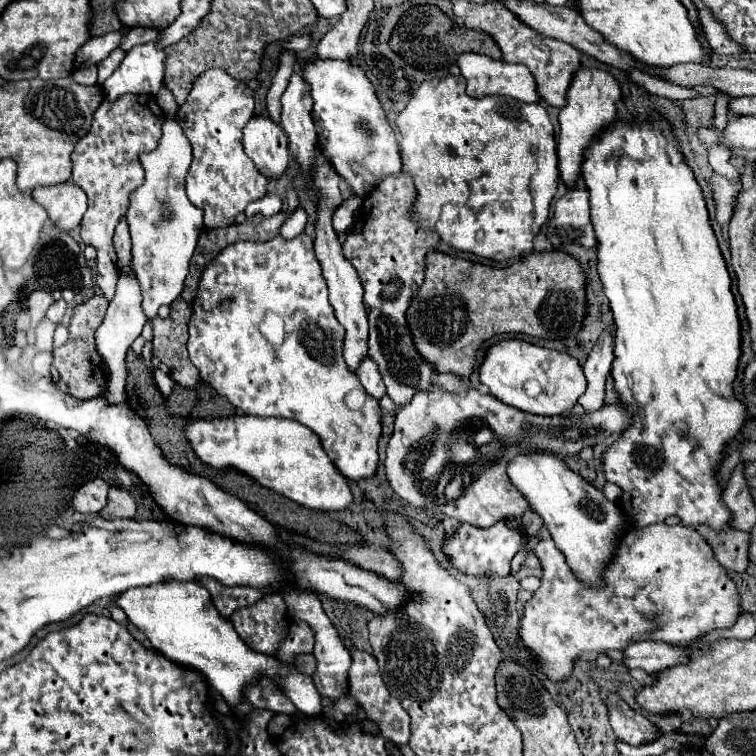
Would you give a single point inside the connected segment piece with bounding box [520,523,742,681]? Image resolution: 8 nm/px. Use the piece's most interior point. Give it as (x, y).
(663, 583)

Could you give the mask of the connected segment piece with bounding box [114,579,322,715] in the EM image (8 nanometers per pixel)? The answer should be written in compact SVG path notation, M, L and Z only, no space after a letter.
M162 581L162 583L154 583L150 587L134 587L128 589L124 593L120 593L114 603L128 615L128 619L150 639L152 647L162 653L164 657L170 657L170 661L194 669L198 673L204 675L204 679L220 691L220 695L228 701L230 707L234 707L236 703L240 703L242 697L242 689L256 681L260 675L268 675L272 679L276 679L280 683L280 689L290 697L290 701L296 705L298 711L306 713L306 715L316 715L322 711L322 697L318 693L318 689L312 683L312 677L296 671L292 665L282 665L278 663L274 657L270 655L262 655L262 653L254 653L234 631L232 623L228 619L222 619L220 613L214 609L212 601L210 601L210 593L204 585L200 585L198 581Z

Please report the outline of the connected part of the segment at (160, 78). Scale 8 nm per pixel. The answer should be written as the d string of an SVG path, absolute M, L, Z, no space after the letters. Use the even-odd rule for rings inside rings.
M156 41L130 49L102 87L106 99L118 99L124 93L156 95L164 83L164 61L166 53Z

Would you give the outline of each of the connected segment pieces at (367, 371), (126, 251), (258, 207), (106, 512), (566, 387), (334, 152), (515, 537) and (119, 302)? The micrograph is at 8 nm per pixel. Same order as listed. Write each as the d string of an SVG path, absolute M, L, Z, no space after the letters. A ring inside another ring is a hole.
M370 359L362 361L362 365L358 367L358 373L356 373L356 375L358 375L362 387L366 389L366 393L368 393L370 397L374 397L374 399L378 399L378 401L384 397L386 387L384 387L384 383L382 383L382 377L380 377L378 367L374 365L374 361L370 361Z
M126 219L122 223L118 223L116 233L114 233L114 247L116 247L116 255L118 255L118 269L124 275L132 275L132 267L130 267L130 233L128 233L128 225Z
M264 195L262 199L250 203L244 213L246 213L246 217L252 217L254 213L260 213L264 217L272 217L280 211L282 211L282 199L278 195Z
M110 487L108 505L100 511L102 519L132 519L136 513L136 503L132 495L122 487Z
M504 339L488 349L480 367L480 381L498 401L534 415L564 415L586 391L582 367L572 355L530 345L520 339Z
M314 59L302 69L302 79L308 83L310 97L314 101L312 119L318 133L318 149L322 151L326 161L334 167L334 171L354 189L358 197L366 197L370 191L376 189L376 185L382 179L390 175L398 175L402 171L402 159L400 159L396 135L388 125L388 119L384 115L378 97L374 97L372 83L368 81L368 77L358 65L340 59Z
M498 521L498 525L492 525L488 529L478 529L472 525L460 525L454 535L446 537L444 551L452 559L454 567L470 573L470 575L488 575L496 573L500 577L506 577L510 573L510 561L520 551L522 533L508 529L504 521Z
M120 275L114 301L110 301L106 317L102 325L96 329L96 351L108 369L108 381L106 381L106 391L104 391L104 399L108 405L118 405L126 401L126 375L128 375L126 353L130 351L134 339L142 333L146 321L148 317L142 311L142 293L140 293L138 279L134 275L132 277Z

